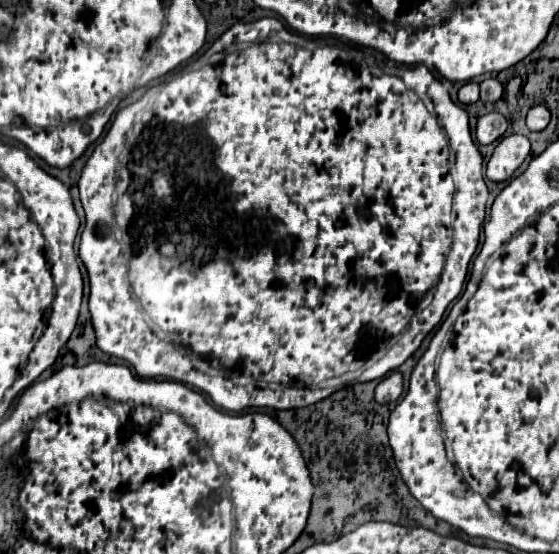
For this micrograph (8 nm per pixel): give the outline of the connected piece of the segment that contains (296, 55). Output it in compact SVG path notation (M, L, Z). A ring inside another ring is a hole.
M263 17L248 23L238 22L233 27L212 46L210 52L207 50L191 60L188 66L182 67L188 72L175 70L166 75L162 83L156 84L141 99L116 114L104 140L88 158L78 182L80 200L86 212L86 226L80 236L80 258L90 276L90 314L96 330L96 344L102 352L126 360L142 378L166 378L193 389L204 390L216 406L230 412L238 412L246 406L290 410L324 400L336 390L358 380L368 382L382 378L416 352L424 336L442 320L448 304L462 292L468 264L476 252L485 218L488 187L484 184L482 156L470 134L468 114L452 102L446 88L426 66L404 68L398 78L386 74L378 66L370 66L368 62L374 62L374 54L368 50L358 50L356 46L348 44L308 44L308 38L290 34L282 22L274 17ZM212 54L224 54L224 58L218 64L212 64L209 63ZM428 108L434 108L440 122L428 112ZM178 130L180 134L186 132L184 142L178 142ZM448 142L456 156L456 172L460 172L458 184L454 184L452 178ZM166 158L172 158L172 182L162 182L162 176L166 178L168 174ZM378 348L386 348L386 354L372 370L365 370L370 365L369 357ZM188 352L224 362L234 360L230 368L240 368L242 376L250 378L252 382L236 384L226 376L210 376L192 364Z

